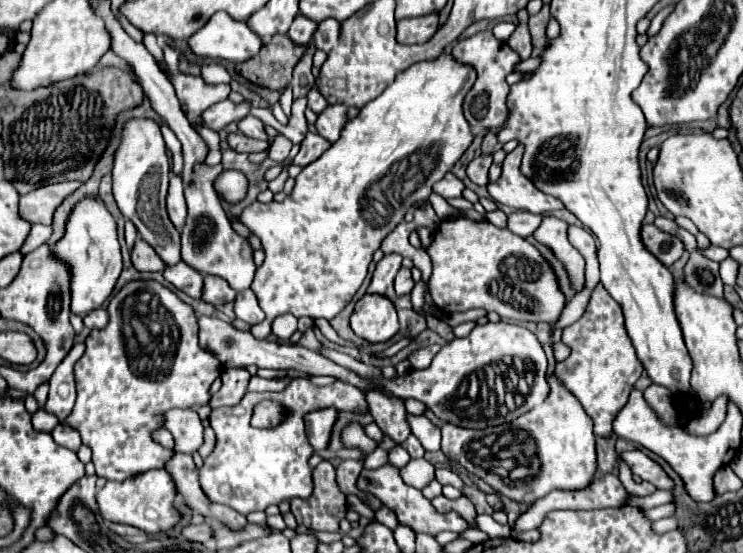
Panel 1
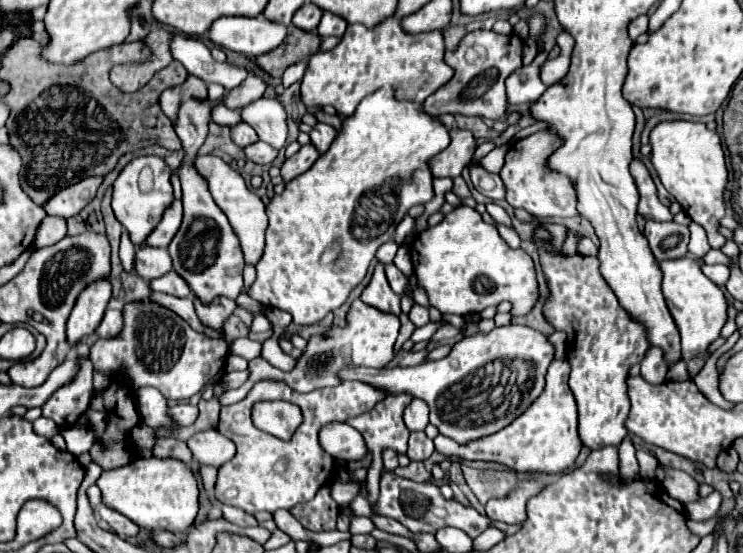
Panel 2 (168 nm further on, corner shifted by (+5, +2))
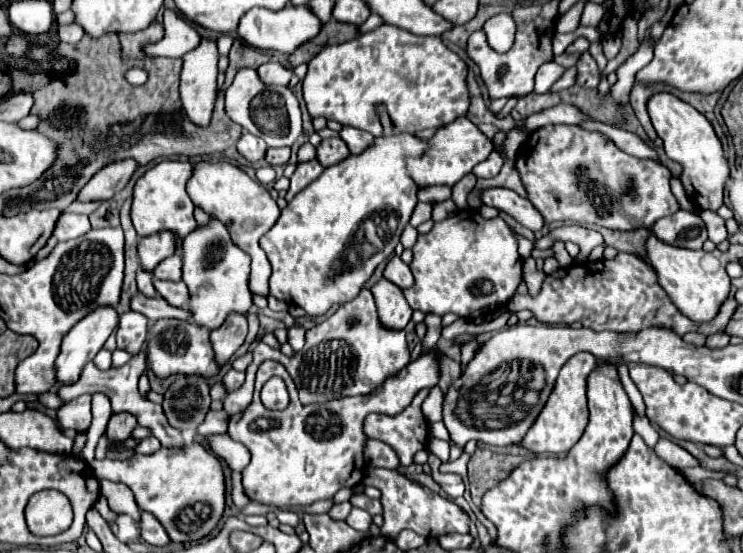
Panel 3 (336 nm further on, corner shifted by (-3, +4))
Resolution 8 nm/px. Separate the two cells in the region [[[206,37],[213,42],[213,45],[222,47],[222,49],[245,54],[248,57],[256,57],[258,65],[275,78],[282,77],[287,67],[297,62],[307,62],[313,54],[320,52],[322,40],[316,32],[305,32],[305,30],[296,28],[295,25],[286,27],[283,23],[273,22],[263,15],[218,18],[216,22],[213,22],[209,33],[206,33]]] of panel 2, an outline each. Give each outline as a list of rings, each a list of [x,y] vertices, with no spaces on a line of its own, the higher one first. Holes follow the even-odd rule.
[[[263,15],[225,16],[213,22],[206,37],[213,45],[222,49],[245,54],[248,57],[259,57],[278,48],[287,34],[286,25],[268,20]]]
[[[290,25],[284,42],[278,48],[256,57],[256,62],[270,76],[280,78],[287,67],[297,62],[307,62],[313,54],[320,52],[321,40],[322,37],[316,32],[305,32]]]

